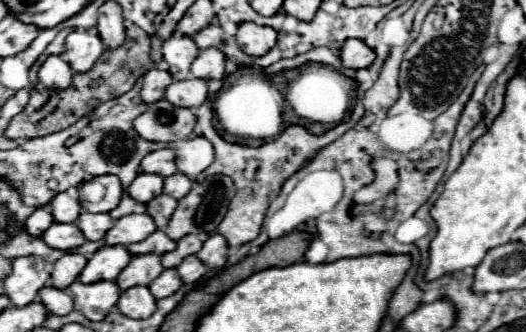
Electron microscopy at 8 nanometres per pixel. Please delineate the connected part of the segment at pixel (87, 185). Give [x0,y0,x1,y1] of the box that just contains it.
[79,175,123,213]

